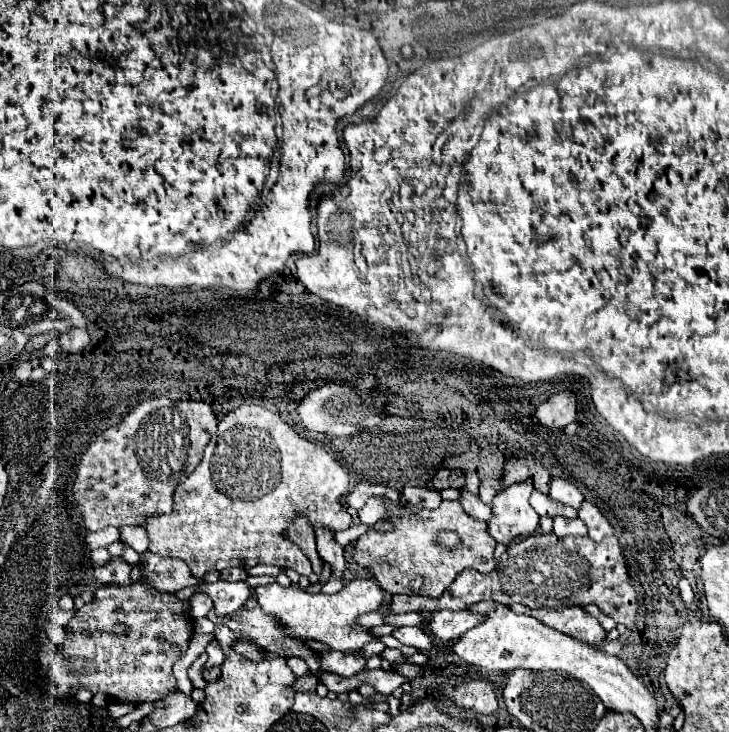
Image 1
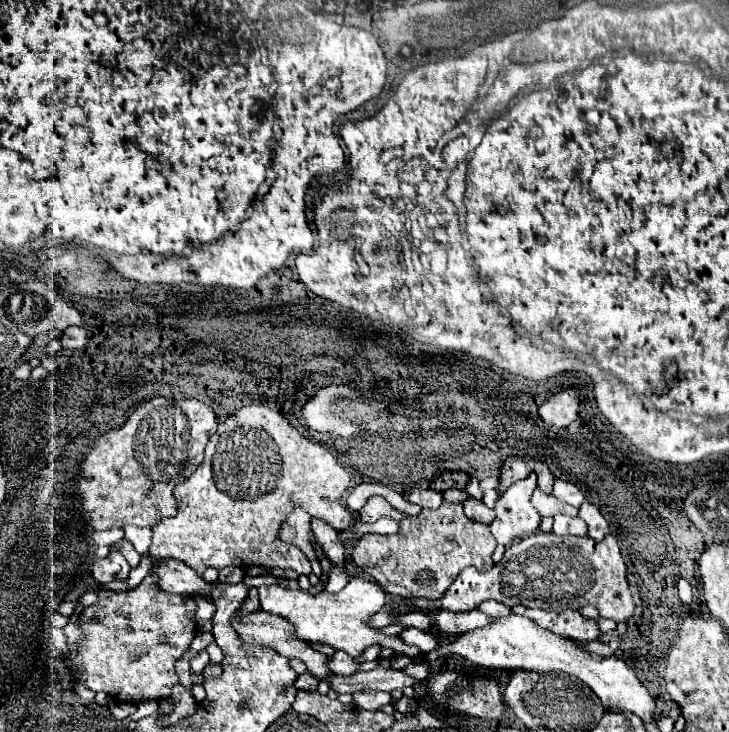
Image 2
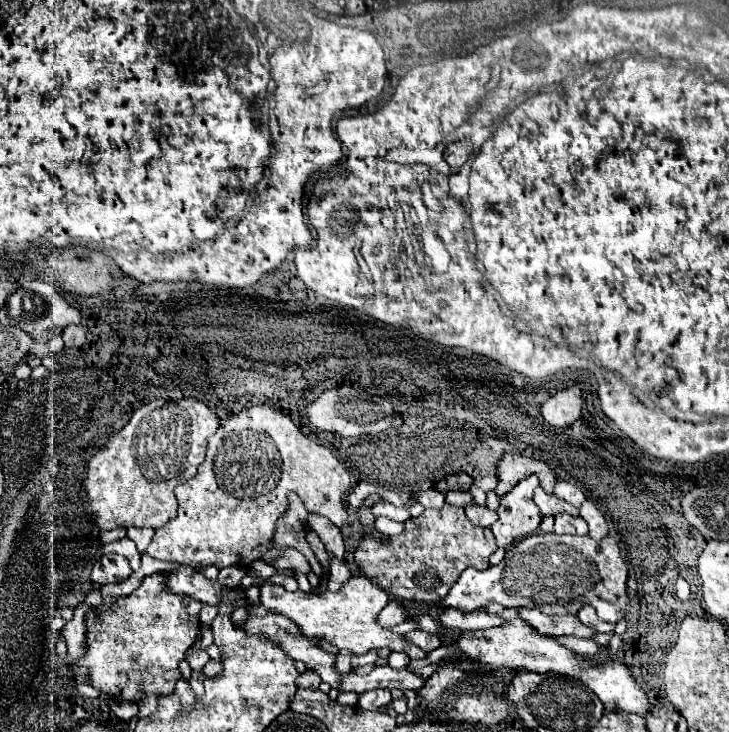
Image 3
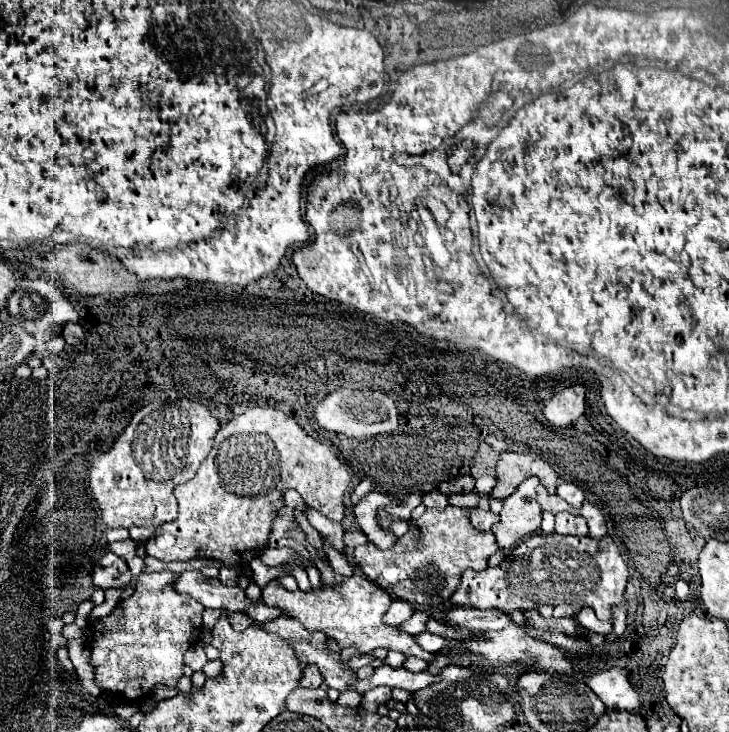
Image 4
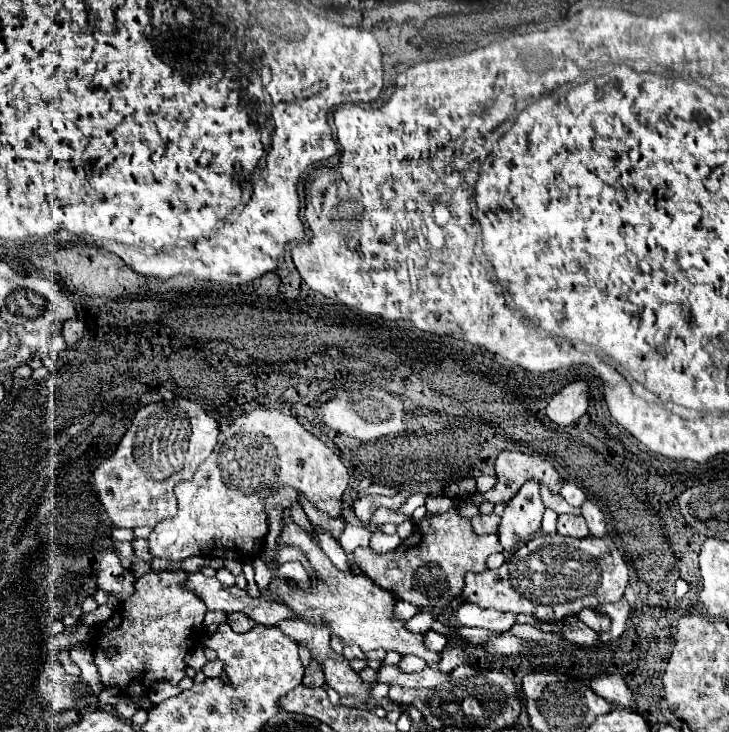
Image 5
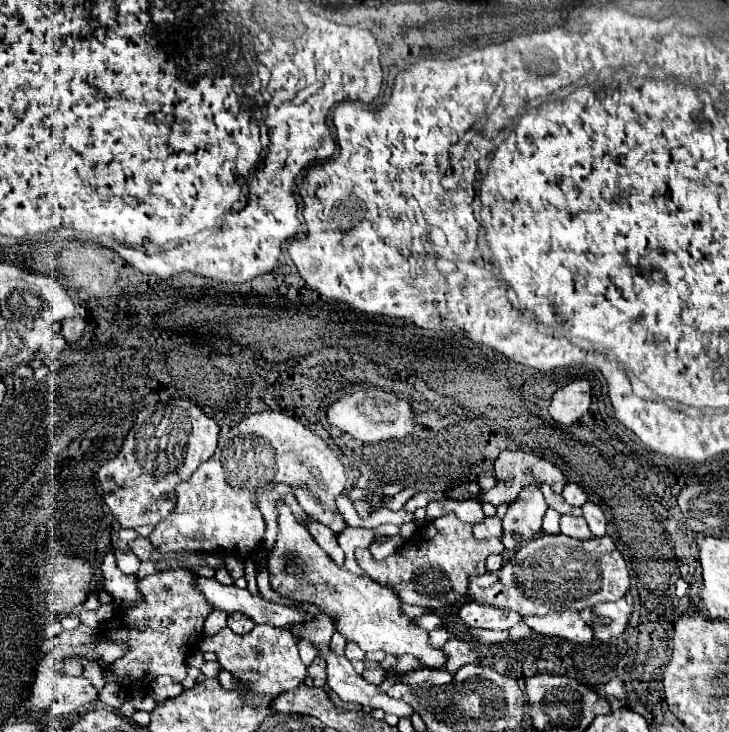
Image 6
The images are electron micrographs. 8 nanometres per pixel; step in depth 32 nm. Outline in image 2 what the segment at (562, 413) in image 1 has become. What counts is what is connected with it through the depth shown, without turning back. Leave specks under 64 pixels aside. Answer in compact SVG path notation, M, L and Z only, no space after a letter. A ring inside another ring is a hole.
M562 390L562 392L554 394L550 400L546 400L538 408L538 412L548 426L564 428L578 418L578 406L580 406L580 400L578 400L576 392L574 390Z

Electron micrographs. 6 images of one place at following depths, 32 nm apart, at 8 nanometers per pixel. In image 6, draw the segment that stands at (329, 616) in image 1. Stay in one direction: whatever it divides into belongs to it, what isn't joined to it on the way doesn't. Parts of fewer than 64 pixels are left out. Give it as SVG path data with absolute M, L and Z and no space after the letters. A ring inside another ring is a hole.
M278 504L278 540L267 556L267 568L270 568L270 584L273 590L292 600L294 604L312 604L320 610L320 614L326 614L334 620L336 632L340 632L348 642L356 642L364 652L370 650L384 650L386 654L412 654L416 656L424 666L440 668L444 664L444 652L434 650L428 644L428 632L418 630L410 624L406 616L400 614L400 598L396 598L390 588L384 588L376 584L374 580L368 580L368 576L354 576L346 568L338 568L326 552L316 544L316 540L310 536L310 532L300 526L290 512L286 504ZM289 562L299 564L304 570L305 577L296 579L287 575L283 570Z

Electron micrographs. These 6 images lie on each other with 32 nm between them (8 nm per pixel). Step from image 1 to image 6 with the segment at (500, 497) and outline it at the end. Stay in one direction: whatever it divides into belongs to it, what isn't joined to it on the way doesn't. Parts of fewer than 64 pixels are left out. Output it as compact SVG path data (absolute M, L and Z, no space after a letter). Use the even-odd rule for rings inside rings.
M536 484L522 488L520 496L508 506L502 518L502 544L506 550L516 550L522 542L536 536L542 530L542 518L546 502Z

